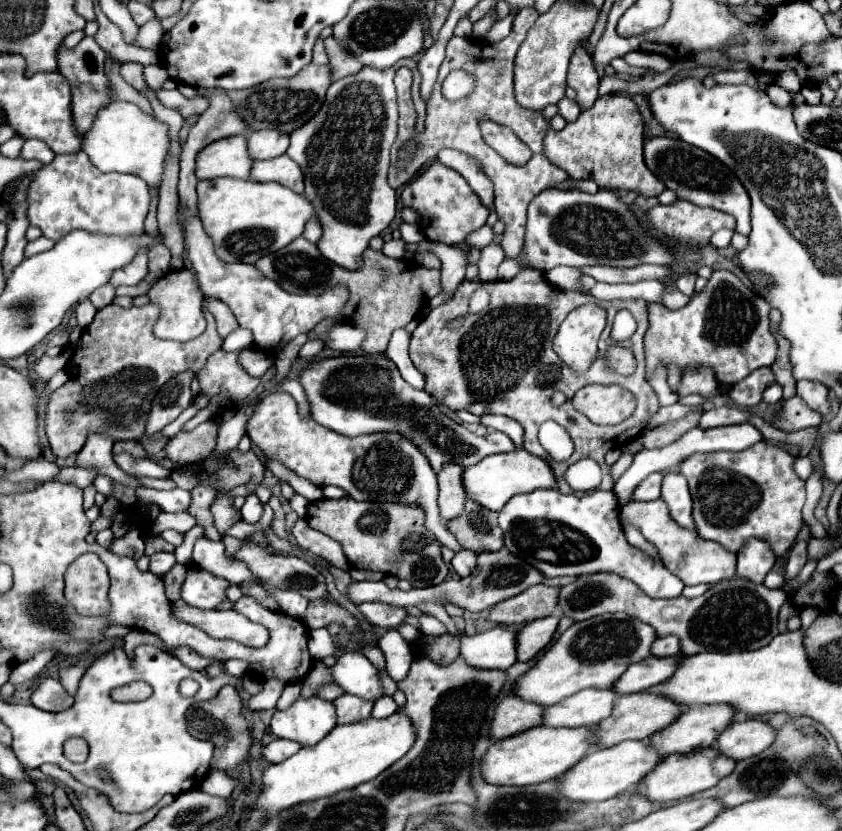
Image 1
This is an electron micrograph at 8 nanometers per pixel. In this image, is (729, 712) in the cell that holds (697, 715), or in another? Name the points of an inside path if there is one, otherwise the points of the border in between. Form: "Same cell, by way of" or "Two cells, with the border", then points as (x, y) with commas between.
Same cell, by way of (713, 714)

